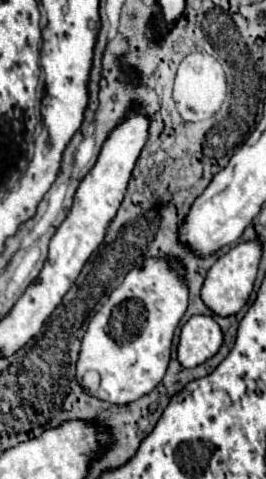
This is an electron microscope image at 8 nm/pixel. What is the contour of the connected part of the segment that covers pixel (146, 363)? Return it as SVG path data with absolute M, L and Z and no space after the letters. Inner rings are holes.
M152 258L146 266L130 270L124 282L108 296L108 302L94 314L82 338L76 376L82 380L90 370L100 376L100 382L94 388L86 388L86 394L112 404L128 404L152 392L168 368L174 328L186 306L186 282L182 274L168 270L162 258Z

